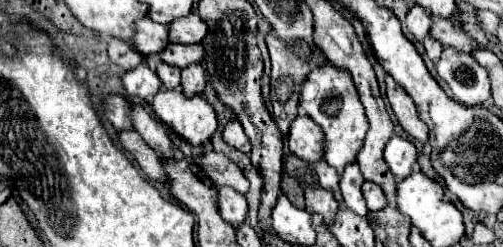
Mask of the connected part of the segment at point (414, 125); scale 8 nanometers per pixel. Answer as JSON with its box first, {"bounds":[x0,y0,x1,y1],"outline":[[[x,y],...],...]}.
{"bounds":[385,74,427,144],"outline":[[[387,74],[385,76],[385,84],[387,84],[387,98],[389,98],[389,104],[399,120],[399,124],[403,126],[403,130],[413,136],[417,142],[425,144],[427,142],[427,126],[419,120],[417,116],[417,110],[415,110],[415,104],[413,100],[407,96],[407,92]]]}

